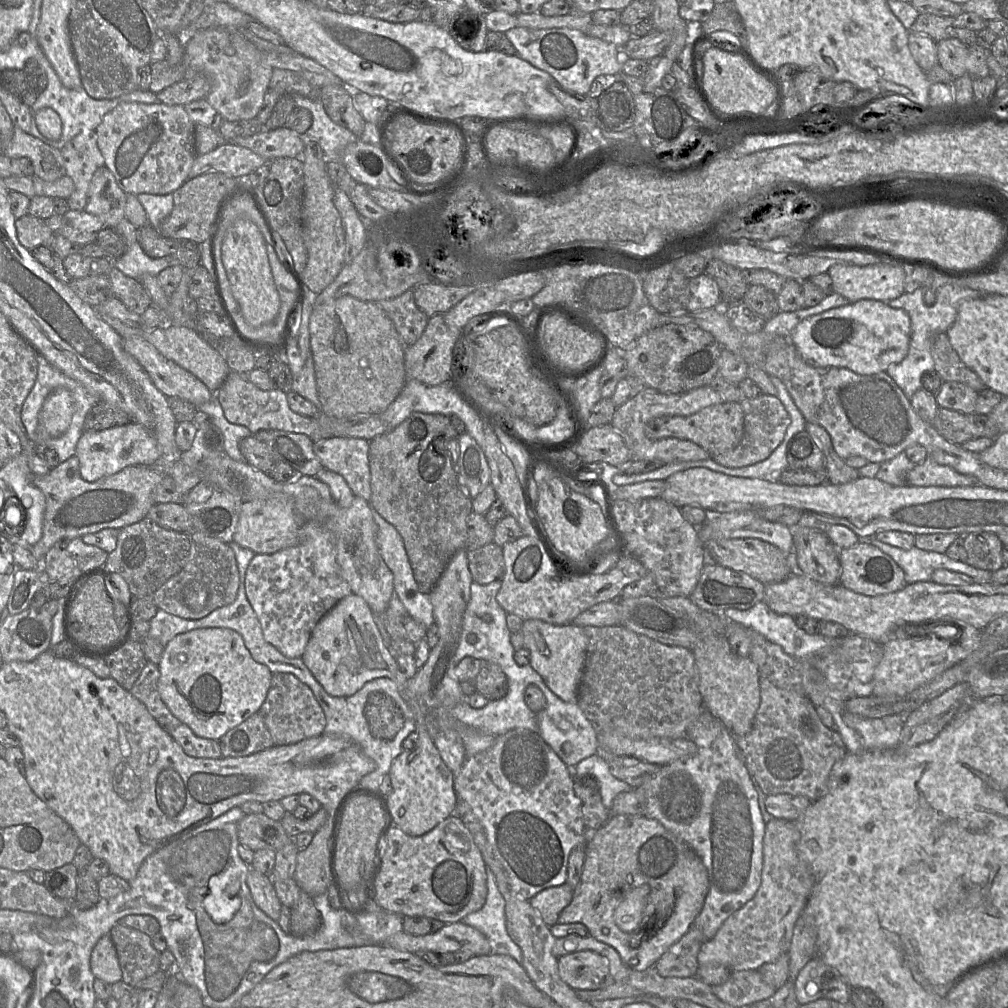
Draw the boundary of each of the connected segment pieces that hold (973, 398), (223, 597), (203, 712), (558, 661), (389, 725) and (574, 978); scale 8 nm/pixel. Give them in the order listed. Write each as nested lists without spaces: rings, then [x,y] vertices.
[[[945,381],[935,396],[939,407],[966,415],[975,413],[978,392],[963,383]]]
[[[203,532],[191,534],[187,563],[153,594],[159,609],[185,619],[201,619],[212,611],[234,602],[239,588],[239,570],[229,544]]]
[[[197,628],[176,635],[165,646],[165,650],[163,652],[161,662],[159,663],[159,669],[160,669],[160,678],[158,681],[158,690],[162,700],[168,706],[170,711],[180,721],[188,725],[197,736],[203,738],[215,739],[215,740],[218,740],[227,731],[241,724],[243,721],[245,721],[250,716],[252,716],[253,714],[257,713],[260,710],[261,705],[266,699],[273,676],[273,674],[271,673],[271,671],[266,665],[260,664],[252,658],[249,650],[245,646],[241,634],[230,628]]]
[[[524,620],[521,630],[524,638],[524,648],[530,653],[529,665],[542,677],[548,688],[562,701],[578,703],[578,689],[585,666],[588,638],[583,627],[575,624],[553,625],[542,620]]]
[[[378,691],[368,695],[364,716],[371,735],[383,741],[394,739],[405,721],[395,702],[385,693]]]
[[[591,950],[572,952],[558,957],[561,979],[574,990],[596,990],[615,982],[606,957]]]

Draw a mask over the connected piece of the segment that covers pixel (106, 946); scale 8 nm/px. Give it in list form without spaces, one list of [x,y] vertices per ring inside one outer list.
[[[109,934],[103,935],[93,947],[90,969],[95,978],[108,984],[122,980],[117,952]]]

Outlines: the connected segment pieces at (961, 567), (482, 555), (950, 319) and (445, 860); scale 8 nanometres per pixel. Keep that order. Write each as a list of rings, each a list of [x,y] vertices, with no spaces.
[[[862,537],[859,542],[869,543],[889,555],[904,571],[907,584],[918,581],[930,581],[932,573],[937,569],[960,572],[973,578],[976,583],[990,582],[992,572],[975,568],[961,561],[954,561],[945,553],[924,551],[915,546],[903,550],[885,544],[875,537]]]
[[[491,542],[467,551],[467,559],[473,582],[487,585],[496,580],[502,581],[505,574],[502,547]]]
[[[954,282],[940,287],[937,292],[937,303],[934,306],[928,306],[923,301],[923,294],[928,290],[925,287],[919,287],[911,293],[903,293],[900,297],[883,301],[890,307],[905,310],[911,320],[911,338],[907,356],[900,363],[892,363],[888,366],[887,374],[902,389],[905,396],[911,400],[913,394],[922,388],[921,377],[924,372],[935,370],[934,360],[930,351],[930,336],[937,333],[946,333],[949,327],[955,322],[958,314],[959,305],[968,299],[981,298],[988,293],[982,293],[978,290],[960,287]]]
[[[457,815],[447,817],[422,836],[410,836],[391,826],[385,840],[374,899],[383,910],[452,924],[485,904],[487,865],[470,831]]]

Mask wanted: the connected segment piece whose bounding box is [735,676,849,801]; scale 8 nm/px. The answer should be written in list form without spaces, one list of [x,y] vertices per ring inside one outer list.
[[[760,676],[760,705],[750,731],[735,736],[736,745],[748,772],[766,795],[802,795],[811,801],[827,792],[834,764],[848,752],[840,734],[821,721],[815,705],[797,689],[777,687]]]

